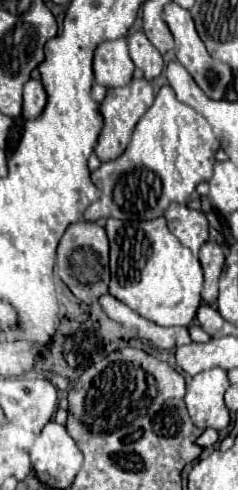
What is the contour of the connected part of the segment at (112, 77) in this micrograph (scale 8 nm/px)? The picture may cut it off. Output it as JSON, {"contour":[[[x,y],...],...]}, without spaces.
{"contour":[[[126,39],[104,41],[94,51],[94,81],[104,87],[124,87],[130,83],[134,63],[128,55]]]}

